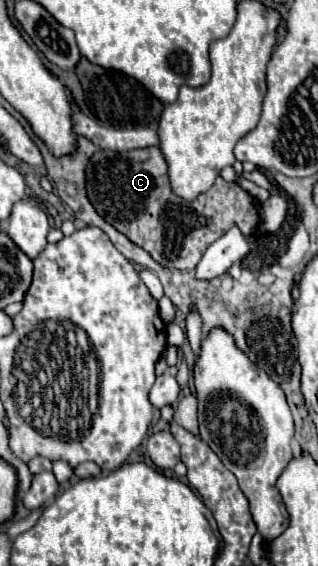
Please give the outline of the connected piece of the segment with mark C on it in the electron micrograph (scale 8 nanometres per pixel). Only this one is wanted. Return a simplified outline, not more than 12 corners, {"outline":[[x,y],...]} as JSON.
{"outline":[[157,146],[99,150],[97,214],[161,266],[191,272],[253,196],[171,192]]}

